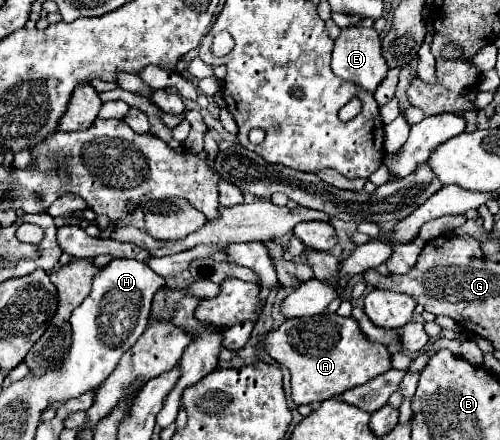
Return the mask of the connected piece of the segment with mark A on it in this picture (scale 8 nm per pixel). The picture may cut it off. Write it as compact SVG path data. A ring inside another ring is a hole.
M338 314L286 318L276 330L266 334L264 350L290 370L292 400L296 404L328 400L392 368L388 348L382 344L370 344L354 318L342 318Z

